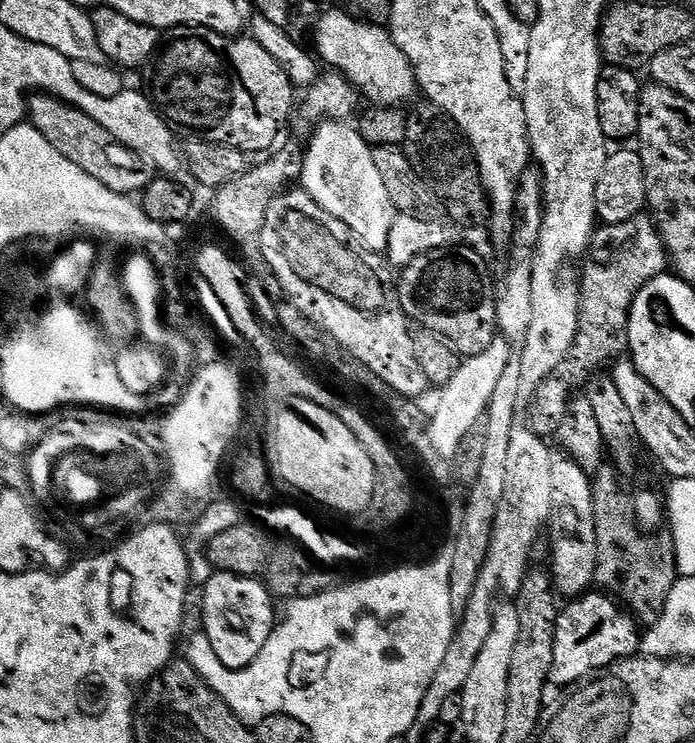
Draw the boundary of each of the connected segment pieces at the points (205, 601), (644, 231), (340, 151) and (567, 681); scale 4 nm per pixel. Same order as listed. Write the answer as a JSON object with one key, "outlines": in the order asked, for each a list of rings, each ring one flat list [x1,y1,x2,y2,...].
{"outlines":[[[229,572,212,574,200,600,200,616,204,619,204,637,210,642,216,660,222,662,222,666,238,669,254,662,278,620,278,612,272,609,272,603,272,593,259,579,235,576]],[[639,214,624,222,601,225,591,238,582,260,582,278,578,284,579,324,571,348,548,377,531,395,528,420,533,432,545,438,555,437,562,426,568,401,592,377,624,350,623,334,627,331,628,308,639,289,649,280,663,275,668,268,667,252,659,229,651,217]],[[324,122,317,128,320,129,308,140,308,149,302,152,299,183,303,191,308,192,326,214,347,226,351,239,365,253,383,253,388,230,398,213,390,194,386,194,378,166,374,166,372,148,351,123]],[[600,590,569,599,559,609,554,630,553,685,567,686,599,668,605,668,640,652,642,639,637,621,613,597]]]}

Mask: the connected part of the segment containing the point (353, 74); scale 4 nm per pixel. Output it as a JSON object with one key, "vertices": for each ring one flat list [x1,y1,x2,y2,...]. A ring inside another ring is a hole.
{"vertices":[[347,11,319,13,314,24,314,37,316,36,316,48,314,52,321,61,324,60,329,69,340,72,346,79,356,87,357,93,361,97,368,99,367,103,381,108,395,108,407,105,407,100,412,95,417,95,418,85,416,83,416,71,412,69,412,64,406,56,398,50,398,46,392,40,392,33,387,27,376,22,367,20,355,20,348,15]]}

